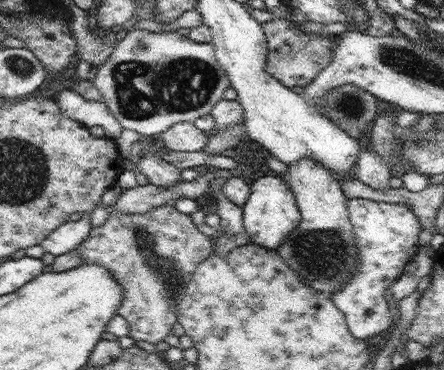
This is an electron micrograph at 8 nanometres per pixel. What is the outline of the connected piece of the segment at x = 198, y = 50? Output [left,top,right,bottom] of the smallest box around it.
[94,27,230,137]

